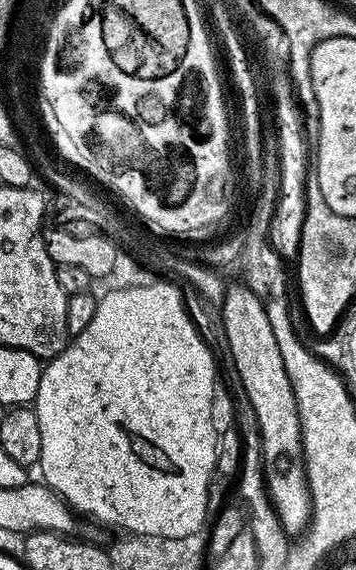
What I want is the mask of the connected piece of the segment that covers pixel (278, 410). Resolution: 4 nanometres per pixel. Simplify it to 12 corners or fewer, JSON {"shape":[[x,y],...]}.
{"shape":[[266,300],[219,308],[258,417],[265,490],[286,536],[310,525],[297,399]]}

